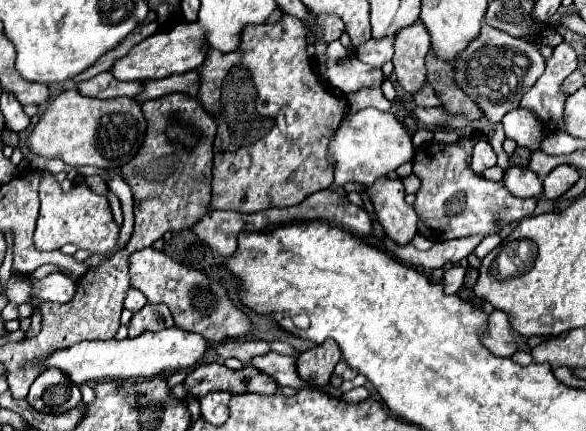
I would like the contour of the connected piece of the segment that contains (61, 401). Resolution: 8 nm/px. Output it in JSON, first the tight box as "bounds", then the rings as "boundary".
{"bounds":[27,368,81,414],"boundary":[[[49,368],[43,370],[31,384],[27,402],[37,412],[63,414],[81,404],[81,392],[63,376],[63,372],[55,372],[55,368]]]}

